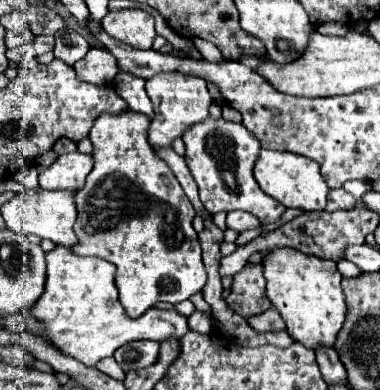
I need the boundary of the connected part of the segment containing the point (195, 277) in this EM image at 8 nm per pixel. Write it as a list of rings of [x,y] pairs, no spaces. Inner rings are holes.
[[[129,110],[127,114],[101,114],[91,128],[91,144],[95,166],[87,176],[85,186],[75,192],[77,220],[75,220],[75,236],[77,244],[71,248],[77,256],[97,256],[117,266],[115,286],[119,290],[119,302],[123,304],[129,318],[139,318],[145,310],[149,310],[155,302],[161,302],[161,284],[163,284],[163,302],[183,302],[189,300],[195,292],[201,292],[207,280],[205,266],[201,262],[201,246],[197,240],[197,232],[193,230],[195,208],[185,196],[181,184],[177,182],[171,168],[157,158],[149,140],[147,140],[149,118],[145,114]],[[187,234],[189,246],[181,246],[181,236]]]

